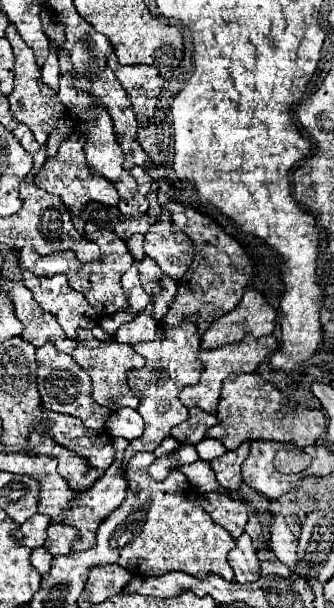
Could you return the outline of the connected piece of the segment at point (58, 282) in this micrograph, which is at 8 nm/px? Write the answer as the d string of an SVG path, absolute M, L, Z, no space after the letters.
M18 265L20 277L24 285L32 291L36 303L50 315L58 319L68 339L76 339L76 329L94 329L98 325L98 313L94 307L84 299L82 293L74 291L66 275L54 275L54 277L36 277L32 271L22 269Z

